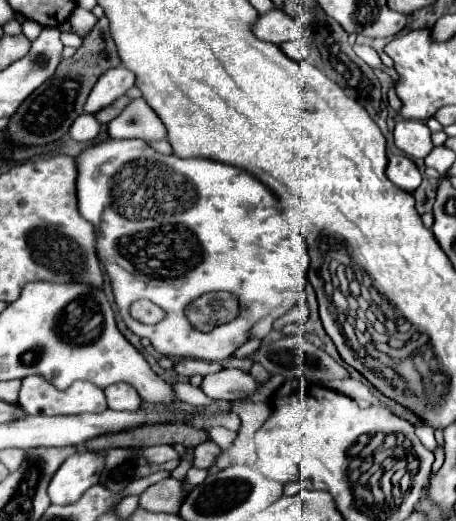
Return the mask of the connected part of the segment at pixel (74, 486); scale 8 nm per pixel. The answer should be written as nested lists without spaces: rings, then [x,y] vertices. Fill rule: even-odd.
[[[79,450],[73,456],[69,456],[61,464],[59,472],[55,472],[55,476],[49,484],[51,502],[53,504],[73,504],[73,502],[77,502],[87,488],[91,488],[99,482],[99,474],[103,472],[103,458],[105,458],[103,452],[93,452],[93,450]]]

